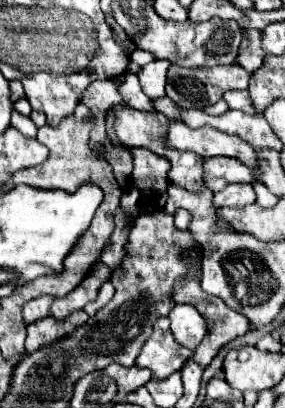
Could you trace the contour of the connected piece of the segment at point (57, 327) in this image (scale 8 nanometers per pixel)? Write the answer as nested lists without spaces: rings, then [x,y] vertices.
[[[74,312],[70,318],[58,322],[52,316],[42,318],[34,324],[28,326],[28,338],[26,338],[26,352],[36,352],[40,346],[48,346],[64,336],[72,334],[72,328],[78,328],[80,324],[86,322],[86,312]]]

